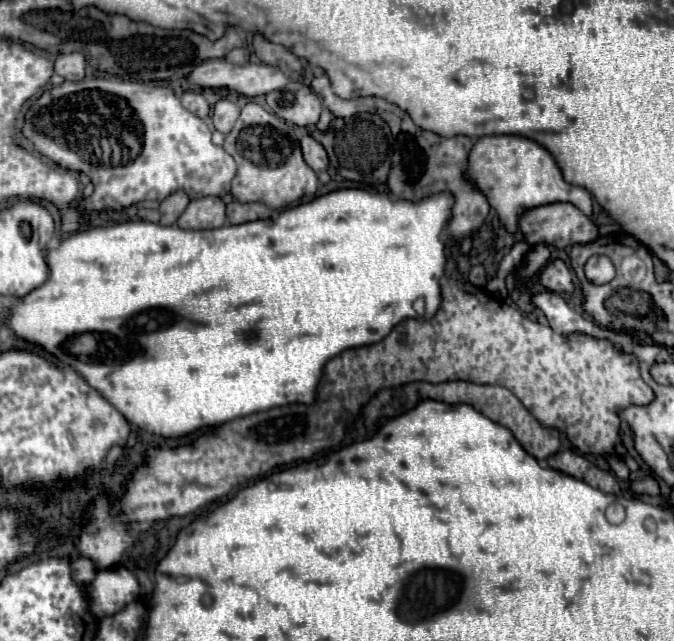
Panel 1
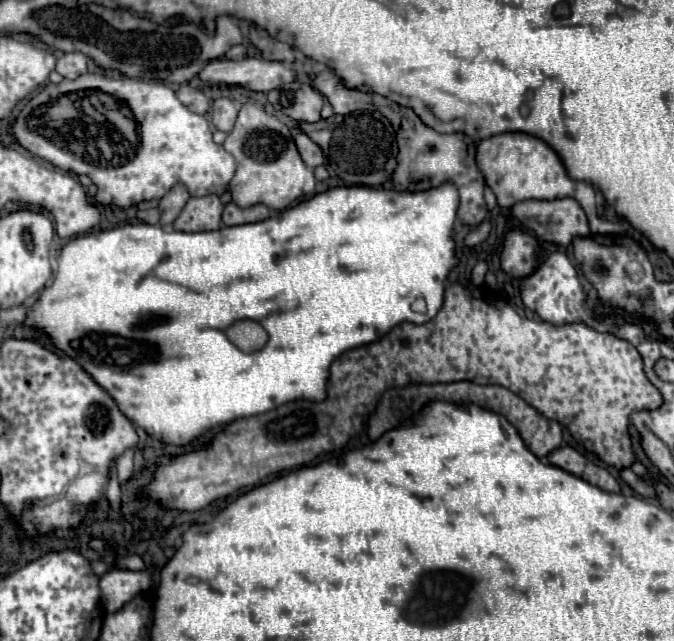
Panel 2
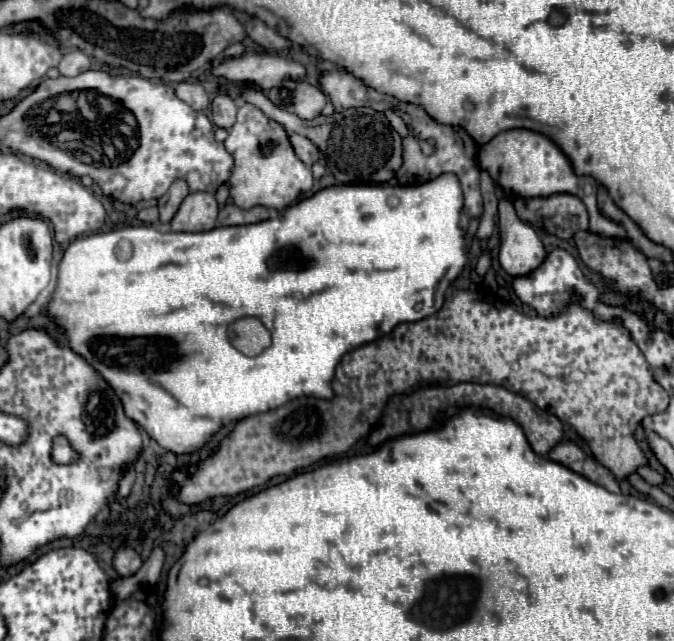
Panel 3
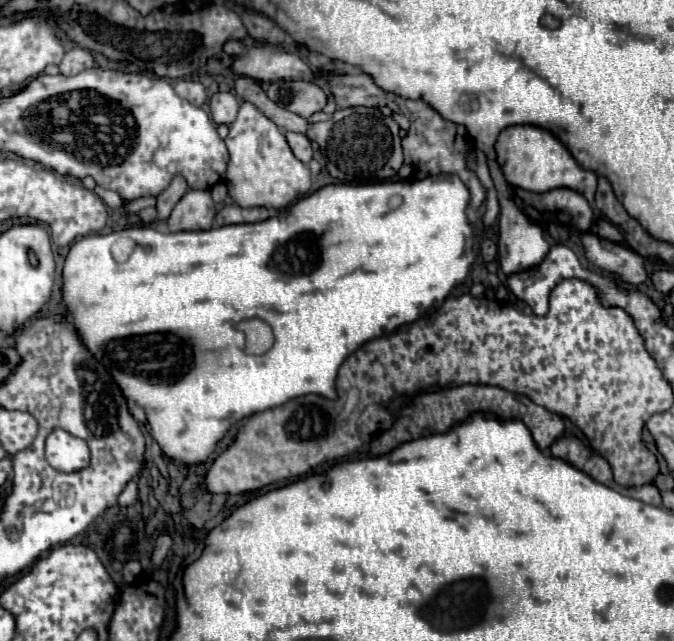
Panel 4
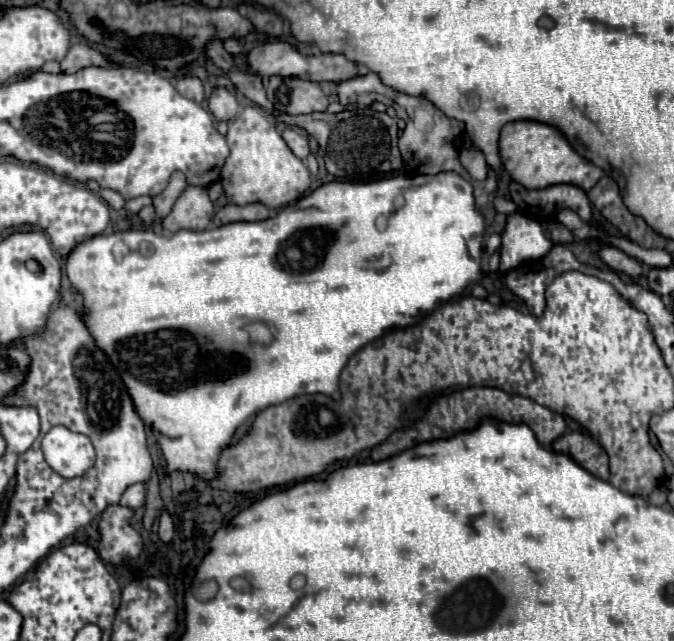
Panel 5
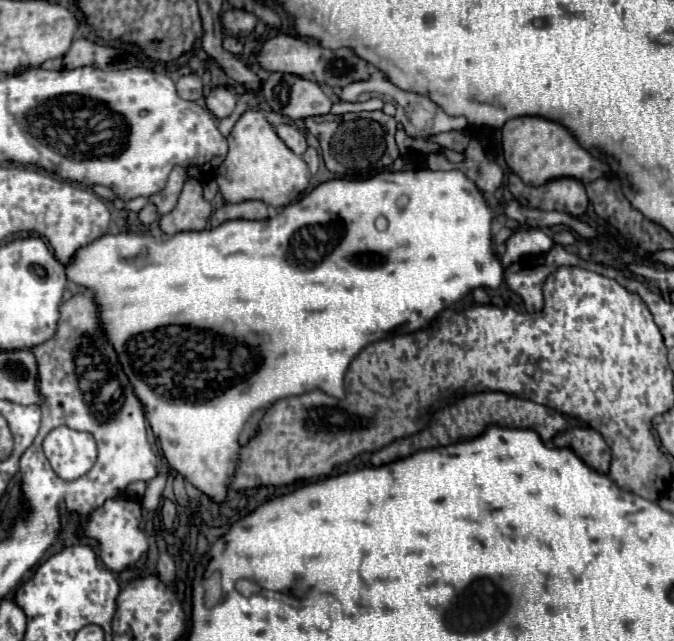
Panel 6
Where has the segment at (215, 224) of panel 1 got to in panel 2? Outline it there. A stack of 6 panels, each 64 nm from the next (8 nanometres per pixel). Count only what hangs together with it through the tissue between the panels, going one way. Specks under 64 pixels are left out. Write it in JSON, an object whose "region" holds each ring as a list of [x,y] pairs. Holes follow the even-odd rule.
{"region":[[[202,196],[190,198],[180,216],[174,222],[174,228],[184,232],[198,232],[198,230],[216,230],[222,226],[222,202],[218,196]]]}

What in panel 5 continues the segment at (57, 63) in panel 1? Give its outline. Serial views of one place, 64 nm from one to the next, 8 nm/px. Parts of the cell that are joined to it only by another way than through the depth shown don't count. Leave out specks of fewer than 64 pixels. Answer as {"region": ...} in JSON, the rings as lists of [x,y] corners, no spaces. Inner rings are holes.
{"region":[[[74,44],[68,50],[68,54],[64,56],[64,60],[60,62],[60,66],[62,66],[64,74],[74,74],[88,66],[112,66],[112,64],[106,62],[104,56],[96,50],[92,50],[88,44]]]}

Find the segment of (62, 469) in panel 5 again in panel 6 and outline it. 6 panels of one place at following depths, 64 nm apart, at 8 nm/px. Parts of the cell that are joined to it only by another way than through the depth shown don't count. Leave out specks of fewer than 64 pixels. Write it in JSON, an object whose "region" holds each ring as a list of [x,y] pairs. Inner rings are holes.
{"region":[[[58,426],[46,436],[46,458],[60,478],[72,480],[85,475],[97,456],[96,441],[88,432]]]}

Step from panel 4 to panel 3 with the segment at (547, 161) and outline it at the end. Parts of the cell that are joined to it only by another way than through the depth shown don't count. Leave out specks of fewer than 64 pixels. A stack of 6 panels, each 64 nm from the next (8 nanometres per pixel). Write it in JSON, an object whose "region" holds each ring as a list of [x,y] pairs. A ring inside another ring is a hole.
{"region":[[[506,130],[494,136],[488,144],[480,148],[480,168],[486,170],[496,186],[500,186],[506,194],[514,194],[520,198],[536,198],[536,196],[552,196],[552,194],[572,194],[578,196],[590,214],[590,230],[600,236],[612,238],[626,238],[626,230],[622,224],[600,216],[596,206],[596,192],[598,182],[594,178],[580,178],[572,172],[568,158],[560,152],[560,148],[550,142],[546,136],[532,132],[532,130]]]}

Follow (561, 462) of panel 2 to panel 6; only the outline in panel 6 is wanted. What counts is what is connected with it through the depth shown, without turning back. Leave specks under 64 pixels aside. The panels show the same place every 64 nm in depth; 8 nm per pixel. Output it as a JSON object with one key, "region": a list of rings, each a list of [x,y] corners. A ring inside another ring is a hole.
{"region":[[[574,428],[566,430],[554,438],[556,448],[570,448],[584,464],[594,468],[600,474],[608,474],[610,468],[610,450],[602,436],[592,428]]]}

